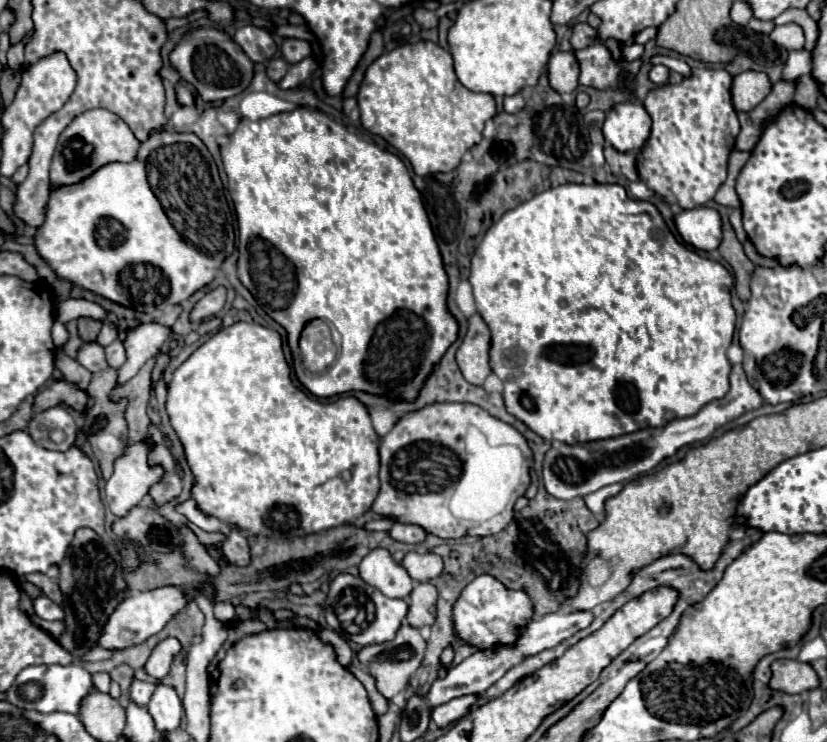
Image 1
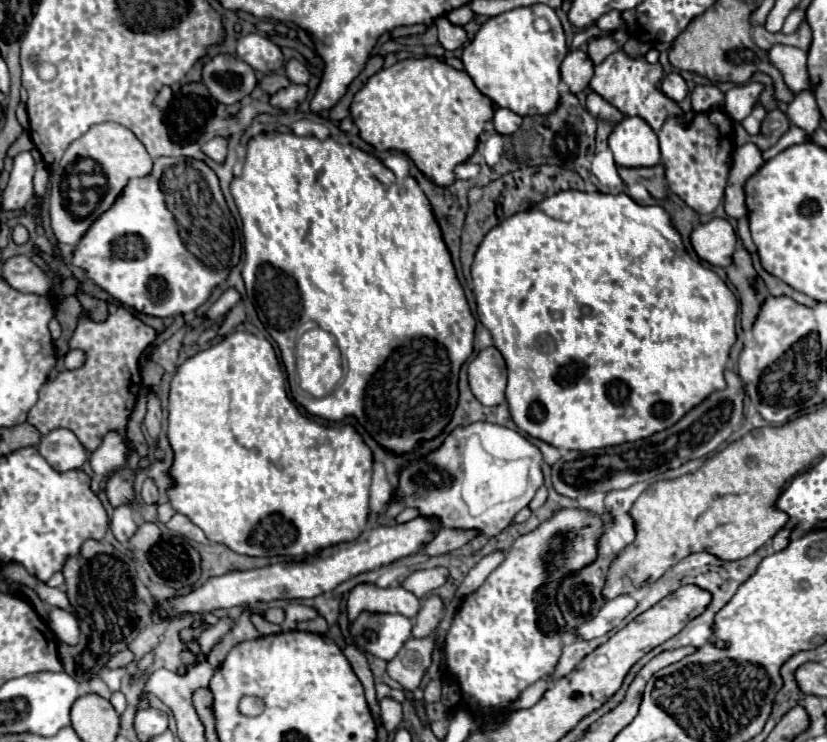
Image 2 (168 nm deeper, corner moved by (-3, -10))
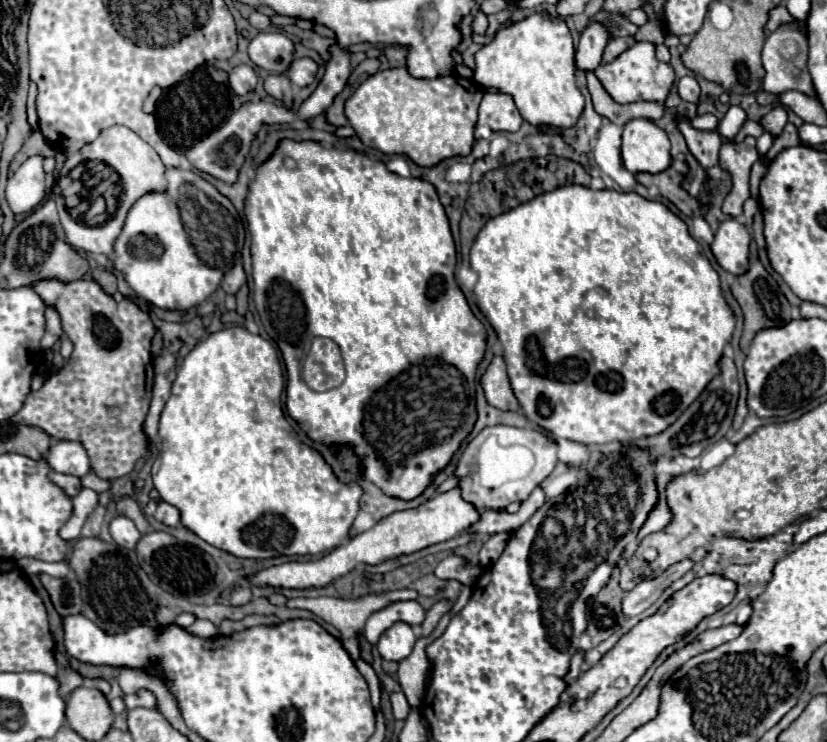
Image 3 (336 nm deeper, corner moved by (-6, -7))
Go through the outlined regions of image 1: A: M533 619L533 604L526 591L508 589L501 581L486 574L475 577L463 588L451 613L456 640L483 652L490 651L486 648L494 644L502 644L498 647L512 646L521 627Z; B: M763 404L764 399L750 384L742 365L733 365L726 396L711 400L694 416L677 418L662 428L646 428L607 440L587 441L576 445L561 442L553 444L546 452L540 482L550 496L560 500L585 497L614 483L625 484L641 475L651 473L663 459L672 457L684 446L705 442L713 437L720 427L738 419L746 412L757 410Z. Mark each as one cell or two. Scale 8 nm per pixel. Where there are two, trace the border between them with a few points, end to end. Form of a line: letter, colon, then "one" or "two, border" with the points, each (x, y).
A: one
B: one

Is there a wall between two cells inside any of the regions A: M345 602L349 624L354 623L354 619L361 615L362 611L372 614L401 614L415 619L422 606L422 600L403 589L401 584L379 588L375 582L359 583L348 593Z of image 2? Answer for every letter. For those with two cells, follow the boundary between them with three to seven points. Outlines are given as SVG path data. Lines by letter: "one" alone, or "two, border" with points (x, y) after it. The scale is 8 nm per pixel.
A: one

